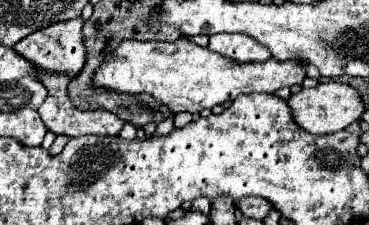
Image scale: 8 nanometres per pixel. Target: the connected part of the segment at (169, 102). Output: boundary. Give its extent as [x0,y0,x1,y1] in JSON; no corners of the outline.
[94,38,306,112]

